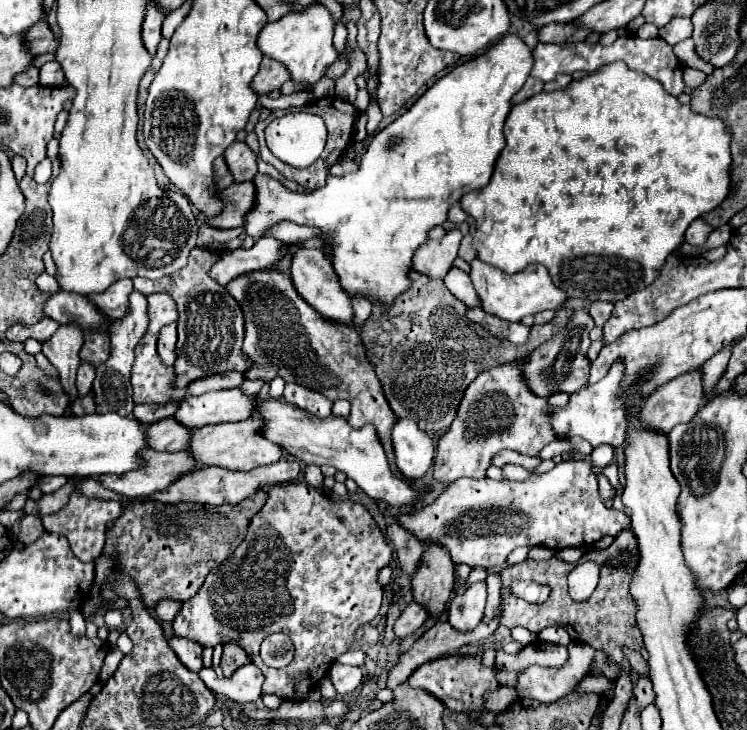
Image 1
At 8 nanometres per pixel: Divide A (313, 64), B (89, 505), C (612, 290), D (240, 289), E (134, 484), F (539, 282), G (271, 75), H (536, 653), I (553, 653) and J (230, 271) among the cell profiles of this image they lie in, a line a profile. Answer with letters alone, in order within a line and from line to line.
A
B
C
D
E
F
G
H I
J

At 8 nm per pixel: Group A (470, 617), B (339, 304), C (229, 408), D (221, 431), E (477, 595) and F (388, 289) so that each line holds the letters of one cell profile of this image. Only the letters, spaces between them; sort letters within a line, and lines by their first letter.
A E
B
C
D
F

